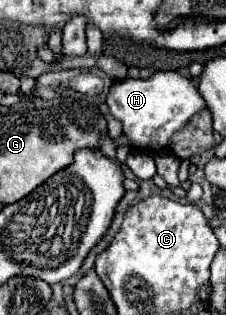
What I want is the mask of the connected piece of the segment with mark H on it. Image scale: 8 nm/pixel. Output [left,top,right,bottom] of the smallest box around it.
[106,71,206,151]

